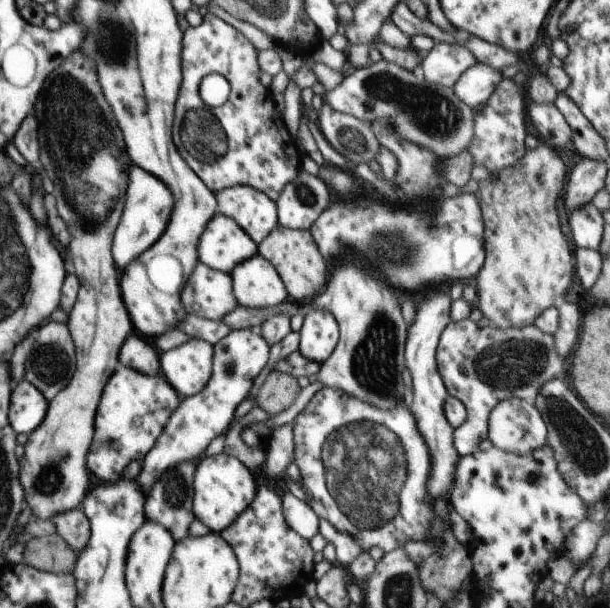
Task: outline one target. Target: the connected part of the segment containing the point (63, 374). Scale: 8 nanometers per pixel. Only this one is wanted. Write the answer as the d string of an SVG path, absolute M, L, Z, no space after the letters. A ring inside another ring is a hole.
M48 322L36 331L31 354L25 362L24 378L37 388L49 402L66 389L76 370L76 348L66 324Z

